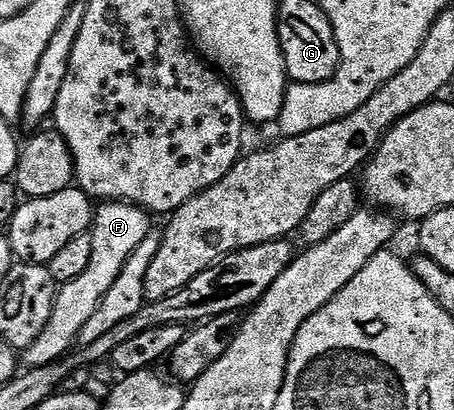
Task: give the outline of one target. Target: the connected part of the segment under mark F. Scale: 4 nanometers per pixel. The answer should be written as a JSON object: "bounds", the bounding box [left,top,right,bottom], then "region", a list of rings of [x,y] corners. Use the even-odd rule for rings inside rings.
{"bounds":[23,201,151,368],"region":[[[105,201],[94,210],[91,228],[91,261],[87,265],[87,270],[80,277],[75,277],[75,281],[60,284],[51,309],[51,321],[47,321],[43,333],[39,333],[39,337],[35,337],[35,341],[23,353],[23,363],[26,368],[49,365],[74,350],[83,325],[91,321],[95,309],[99,309],[103,297],[107,297],[107,289],[115,285],[123,265],[127,265],[127,257],[131,257],[131,253],[139,249],[143,237],[149,235],[151,230],[149,219],[151,220],[150,212],[144,207],[136,207],[133,203]]]}

